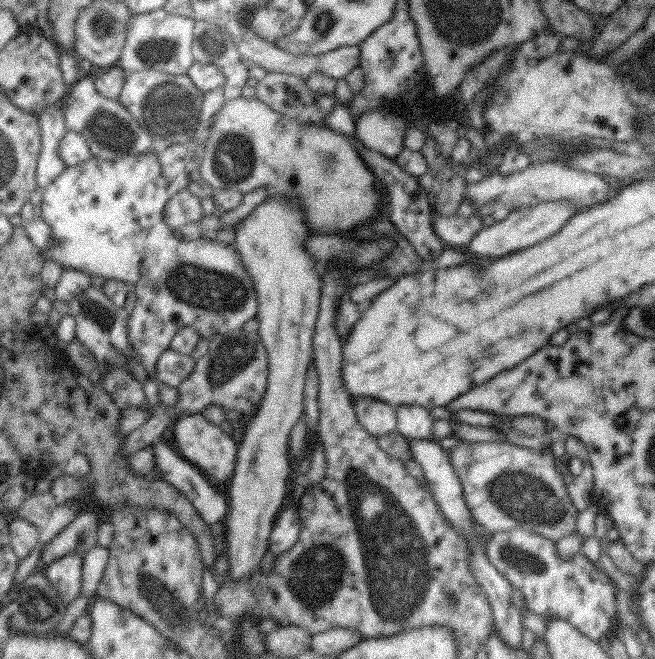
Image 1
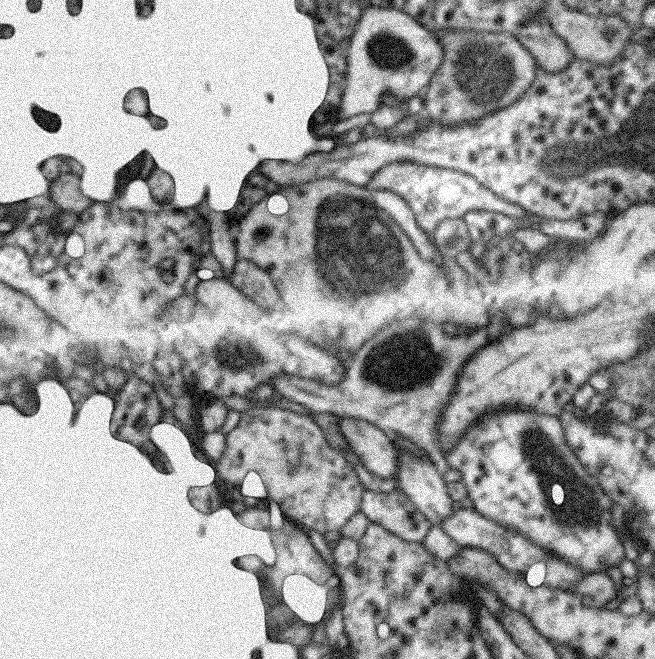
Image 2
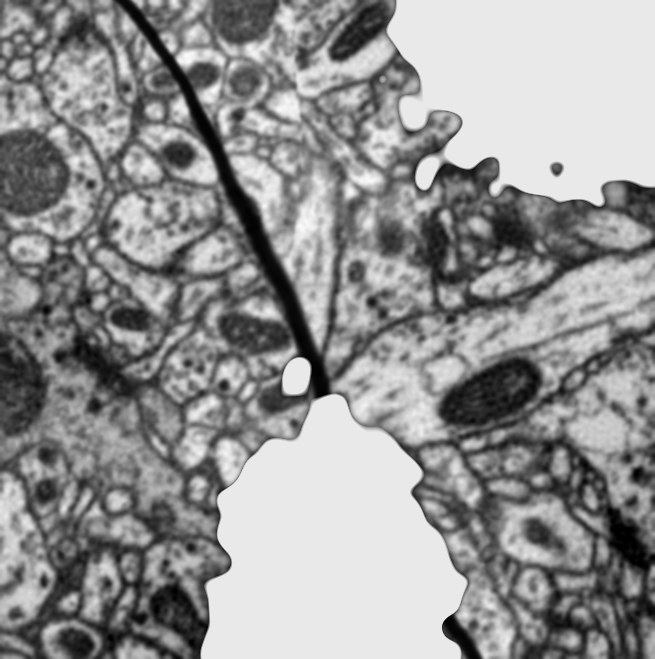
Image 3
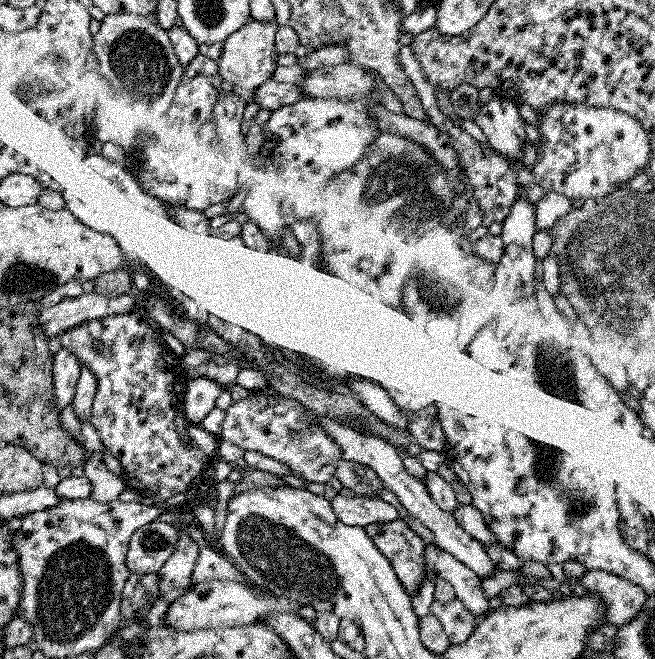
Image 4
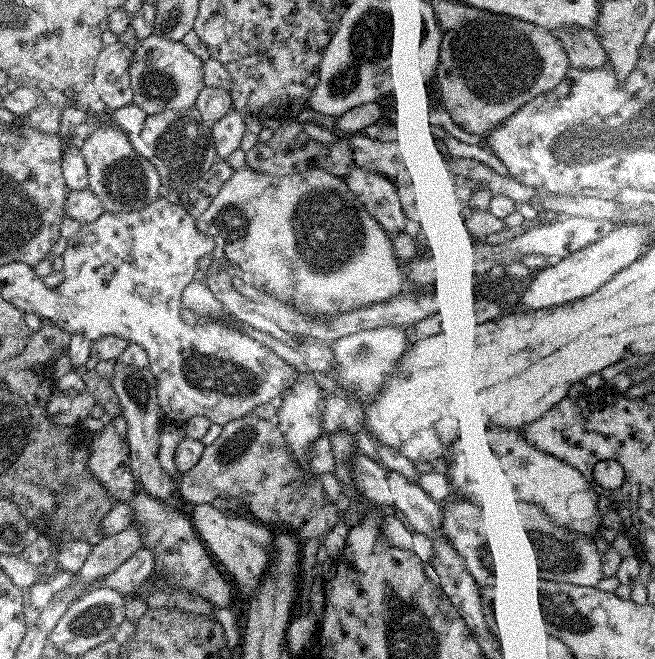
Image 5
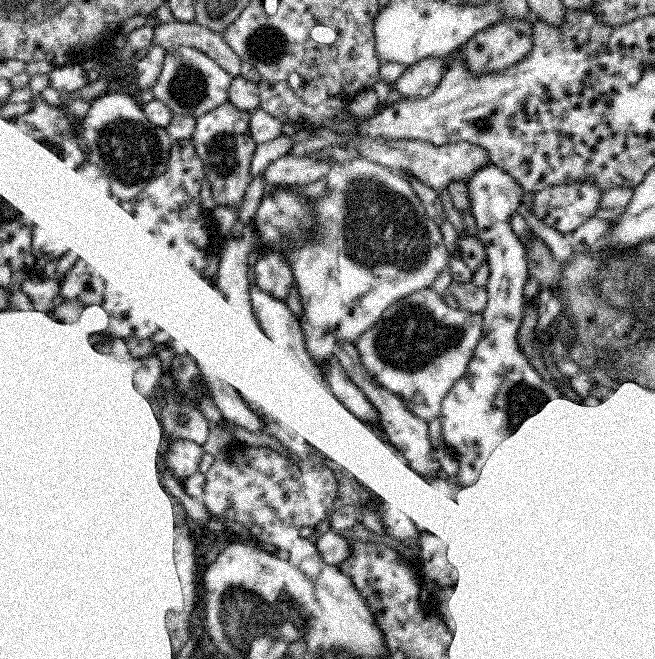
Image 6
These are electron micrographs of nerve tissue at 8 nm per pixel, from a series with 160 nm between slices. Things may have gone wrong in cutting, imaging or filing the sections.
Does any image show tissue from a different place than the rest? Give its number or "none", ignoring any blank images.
none

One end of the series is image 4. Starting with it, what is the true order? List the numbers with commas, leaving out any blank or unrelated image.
4, 6, 2, 5, 1, 3

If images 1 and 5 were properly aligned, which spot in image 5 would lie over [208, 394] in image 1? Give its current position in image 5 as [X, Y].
[228, 476]

